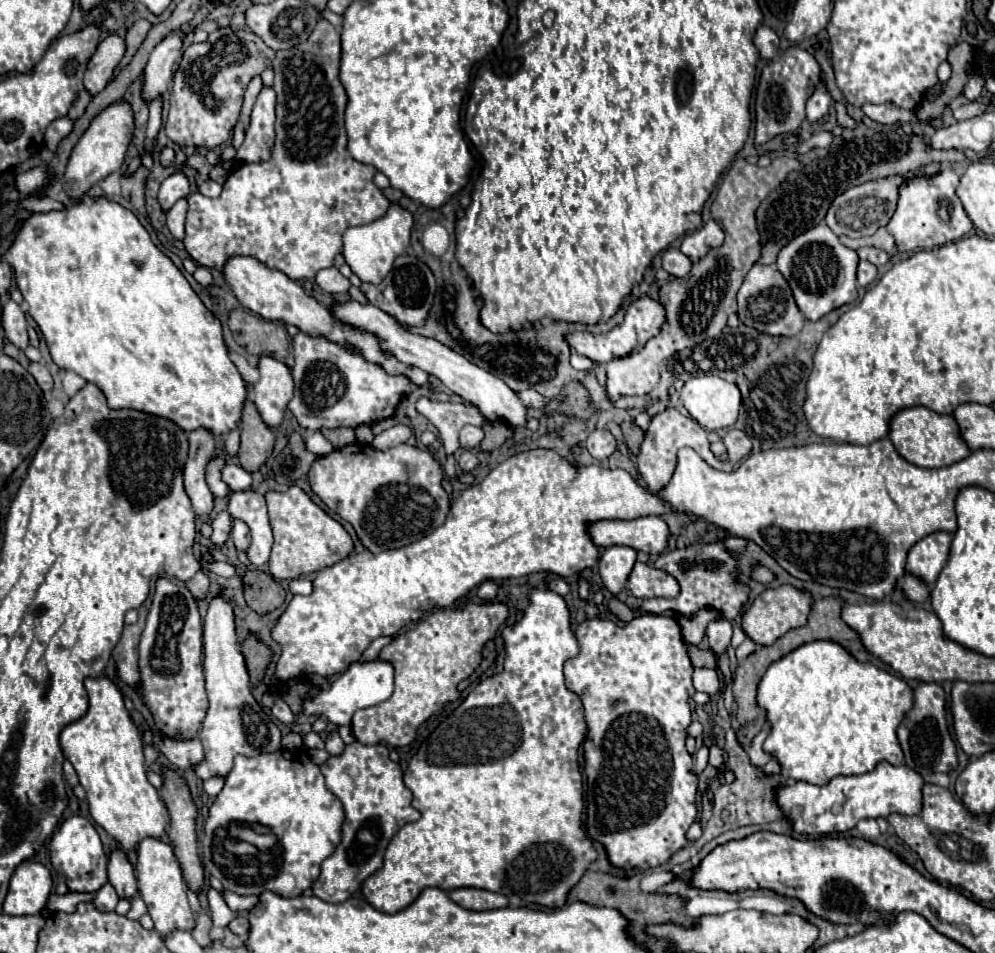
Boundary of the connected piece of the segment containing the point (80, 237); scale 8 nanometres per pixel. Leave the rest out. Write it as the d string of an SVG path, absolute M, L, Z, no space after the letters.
M93 197L91 205L77 201L77 203L67 205L63 211L33 213L31 217L27 217L21 223L21 227L15 233L15 239L13 239L11 247L7 249L7 253L3 255L3 259L13 267L17 287L19 287L25 303L29 305L29 315L39 325L39 329L47 341L49 353L51 353L53 361L57 363L57 367L75 371L85 381L93 381L105 393L111 409L137 409L137 411L145 411L151 415L171 419L185 431L203 427L203 429L211 429L211 433L215 433L215 435L227 433L237 425L237 421L241 419L241 409L243 409L247 391L245 391L245 383L243 383L237 367L231 363L231 359L227 355L227 347L223 343L223 333L221 333L221 323L199 301L199 297L193 293L187 279L173 265L173 261L153 245L147 229L139 223L139 219L129 209L121 207L115 201L109 201L105 197Z

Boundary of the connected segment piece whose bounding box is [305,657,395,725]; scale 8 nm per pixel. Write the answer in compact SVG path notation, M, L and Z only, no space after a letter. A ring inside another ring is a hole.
M371 659L365 663L353 661L345 673L339 675L339 679L325 691L317 691L313 689L307 699L305 699L305 713L313 715L313 713L321 713L325 715L331 723L335 725L351 725L351 717L355 713L355 709L363 709L363 707L371 707L377 705L379 701L385 701L387 697L391 697L393 693L393 665L389 661L383 659Z

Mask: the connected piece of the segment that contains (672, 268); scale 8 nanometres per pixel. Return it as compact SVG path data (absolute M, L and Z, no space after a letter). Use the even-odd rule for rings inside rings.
M667 249L663 253L663 269L673 277L687 277L693 263L687 255L683 255L679 249Z

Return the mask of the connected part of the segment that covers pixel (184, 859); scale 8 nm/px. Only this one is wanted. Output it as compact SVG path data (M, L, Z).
M173 771L165 773L165 783L163 783L161 795L163 795L163 801L165 801L167 811L169 811L169 841L175 847L175 857L181 863L181 869L183 869L183 875L187 879L189 889L199 893L203 887L205 875L203 875L203 867L199 861L199 843L197 843L197 831L195 831L195 817L197 817L195 803L191 801L191 795L189 795L189 789L185 787L185 781L181 777L177 777Z

